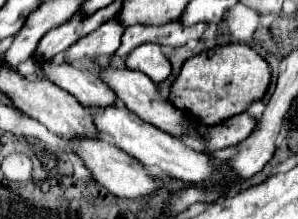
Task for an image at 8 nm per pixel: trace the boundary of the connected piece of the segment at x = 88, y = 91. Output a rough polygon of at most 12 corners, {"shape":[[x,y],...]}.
{"shape":[[38,58],[42,74],[72,94],[82,106],[118,104],[98,76],[97,61],[87,70],[70,62]]}

